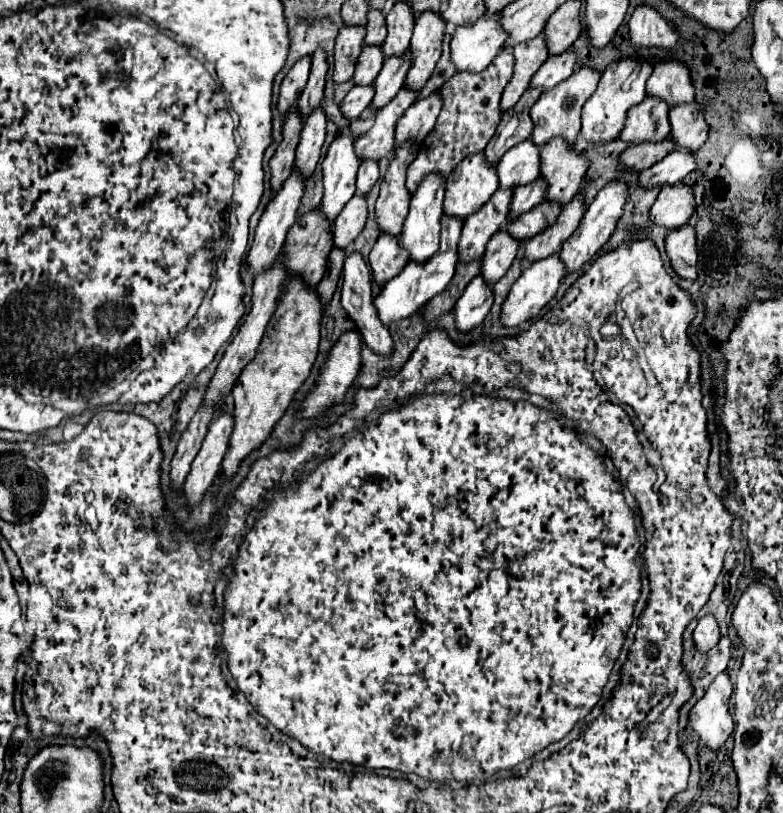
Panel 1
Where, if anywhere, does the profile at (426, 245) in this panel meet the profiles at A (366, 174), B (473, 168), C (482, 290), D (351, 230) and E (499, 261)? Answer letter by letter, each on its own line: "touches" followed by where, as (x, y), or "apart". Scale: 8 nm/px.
A: apart
B: touches (444, 194)
C: apart
D: apart
E: apart

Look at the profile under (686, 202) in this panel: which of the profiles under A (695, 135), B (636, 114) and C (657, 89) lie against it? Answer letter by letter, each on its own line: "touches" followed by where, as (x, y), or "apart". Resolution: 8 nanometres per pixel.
A: apart
B: apart
C: apart

